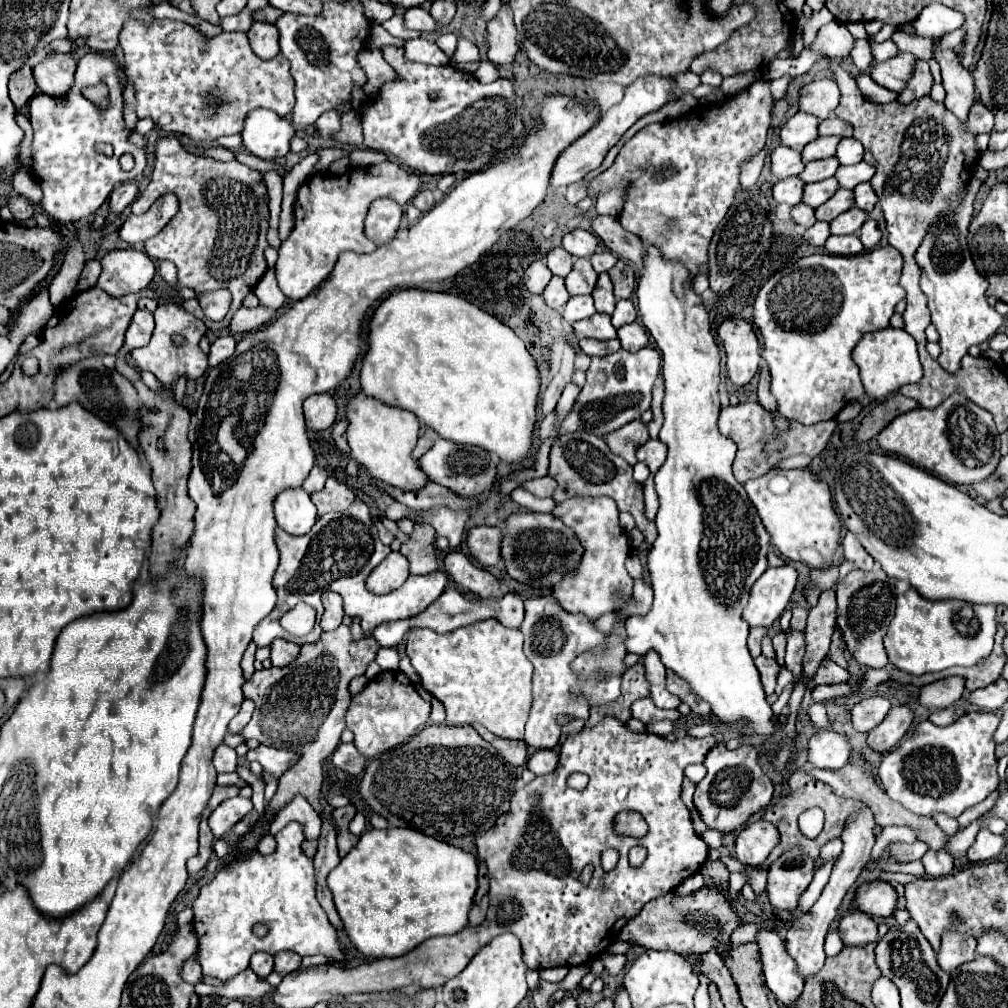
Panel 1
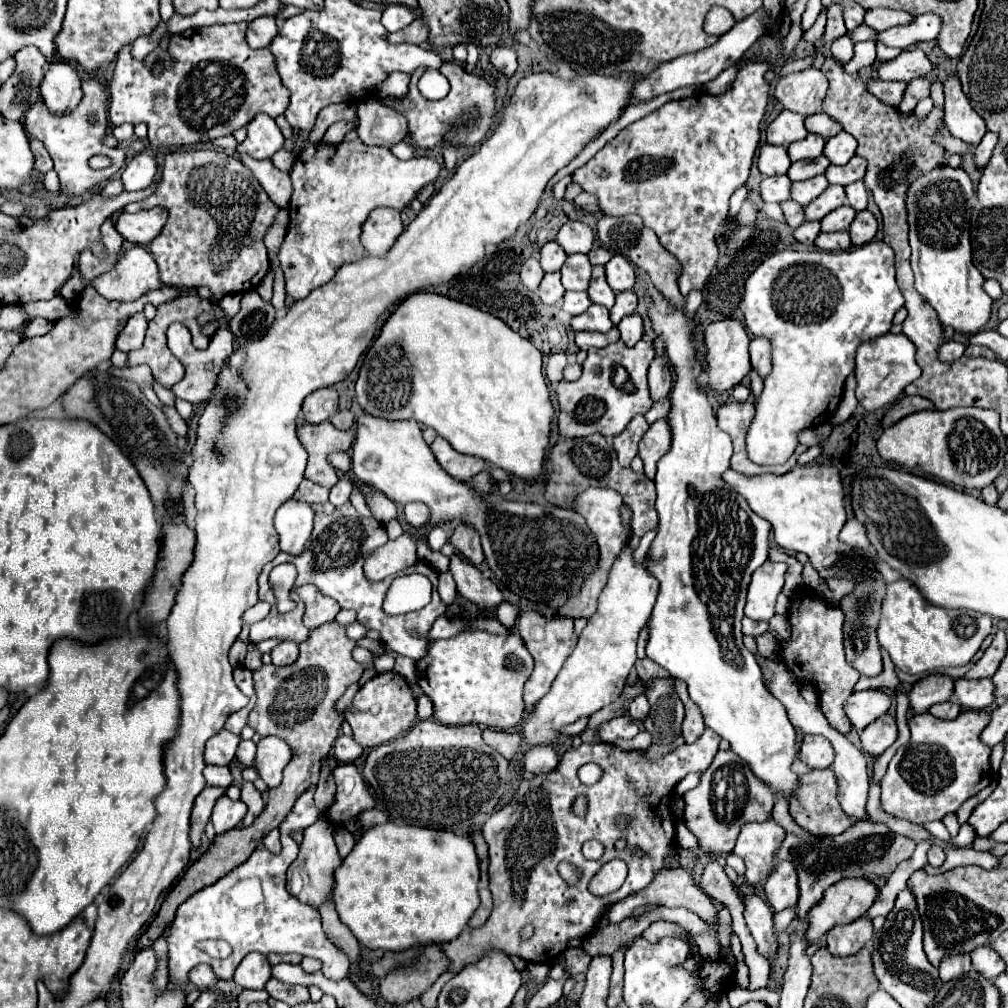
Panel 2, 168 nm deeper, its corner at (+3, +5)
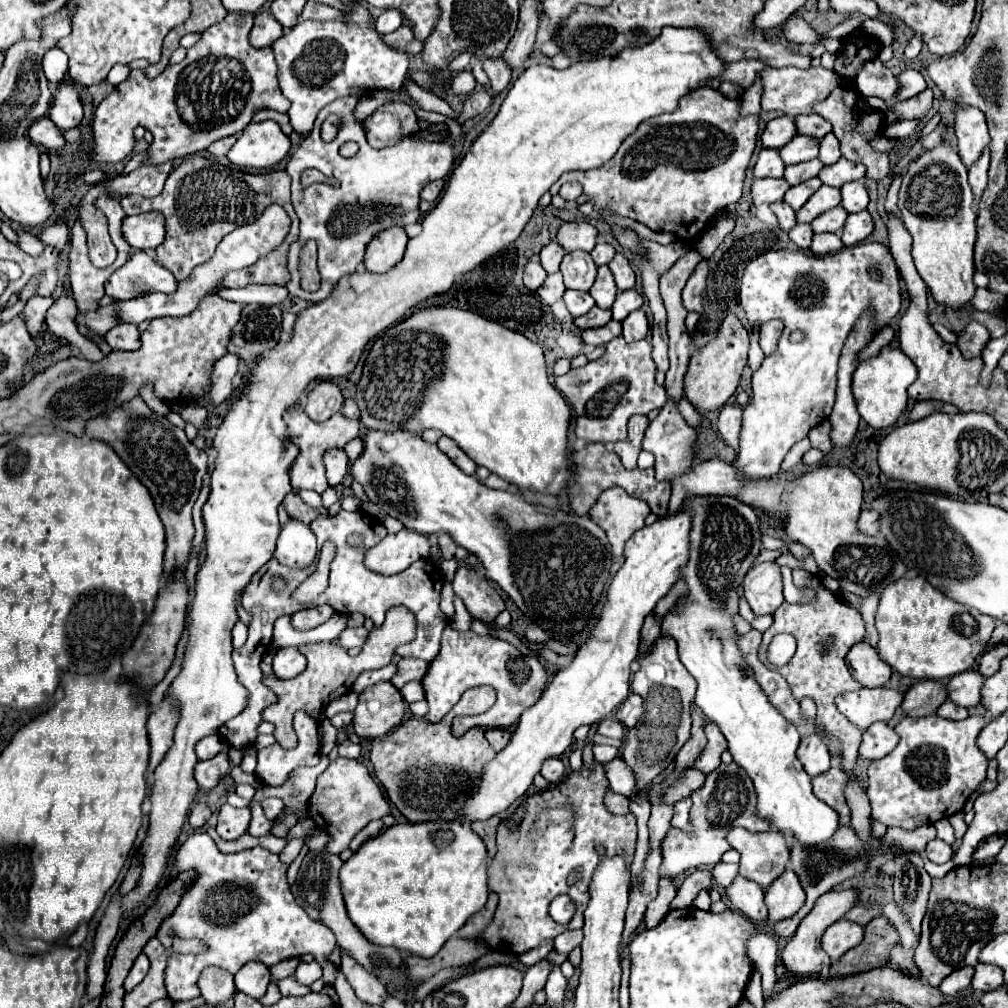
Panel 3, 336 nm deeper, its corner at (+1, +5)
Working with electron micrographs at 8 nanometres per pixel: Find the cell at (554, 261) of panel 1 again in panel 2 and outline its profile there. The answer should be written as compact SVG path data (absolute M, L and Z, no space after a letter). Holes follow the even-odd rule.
M549 241L541 247L541 267L549 273L549 271L559 271L561 265L565 263L567 255L565 251L557 245L557 241Z

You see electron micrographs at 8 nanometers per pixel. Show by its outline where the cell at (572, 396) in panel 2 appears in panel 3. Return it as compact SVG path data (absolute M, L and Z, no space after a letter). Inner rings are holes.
M615 337L607 343L601 359L589 361L581 369L555 379L557 391L571 403L575 411L575 435L587 441L615 443L627 437L627 421L631 415L647 415L667 403L667 393L655 383L655 365L651 359L651 343L637 341L625 343L623 337Z

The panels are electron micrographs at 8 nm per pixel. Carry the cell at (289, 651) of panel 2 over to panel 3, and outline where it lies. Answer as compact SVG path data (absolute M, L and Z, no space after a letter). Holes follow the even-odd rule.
M295 647L279 649L273 659L273 673L281 679L291 679L305 669L305 657Z

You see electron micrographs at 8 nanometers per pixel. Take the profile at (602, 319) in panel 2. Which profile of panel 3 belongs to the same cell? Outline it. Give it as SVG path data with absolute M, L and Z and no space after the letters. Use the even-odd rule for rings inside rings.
M595 305L589 313L577 317L577 319L575 319L575 325L577 325L581 331L585 331L585 329L593 329L593 327L603 327L603 325L607 325L609 321L611 321L611 311L601 309L601 307Z

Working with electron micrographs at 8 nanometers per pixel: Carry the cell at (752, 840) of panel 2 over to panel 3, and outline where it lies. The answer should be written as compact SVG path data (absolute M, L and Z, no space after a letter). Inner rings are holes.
M733 827L727 835L727 841L741 853L739 875L759 883L763 889L767 889L783 873L789 859L785 835L777 829L751 833L747 829Z

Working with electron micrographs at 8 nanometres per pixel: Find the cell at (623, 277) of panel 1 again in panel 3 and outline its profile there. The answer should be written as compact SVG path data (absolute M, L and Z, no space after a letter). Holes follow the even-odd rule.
M617 253L613 257L613 261L609 263L609 269L611 269L613 277L615 277L615 283L617 283L619 291L627 291L627 289L631 289L635 285L635 275L633 275L633 269L631 269L625 255Z

